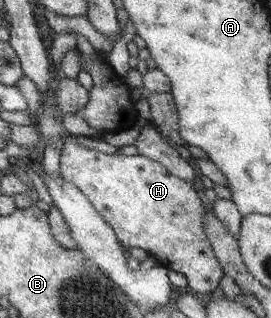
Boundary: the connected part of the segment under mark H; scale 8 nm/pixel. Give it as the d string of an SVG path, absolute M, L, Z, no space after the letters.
M71 138L65 141L59 157L62 178L75 184L88 195L89 202L96 207L97 213L116 231L121 244L127 248L141 248L147 251L149 256L153 256L159 265L169 266L170 270L181 273L195 293L213 292L219 286L219 282L226 275L223 274L224 268L216 258L212 244L209 243L208 232L205 230L207 208L203 208L199 194L189 182L179 180L166 166L143 155L107 154L83 147Z

